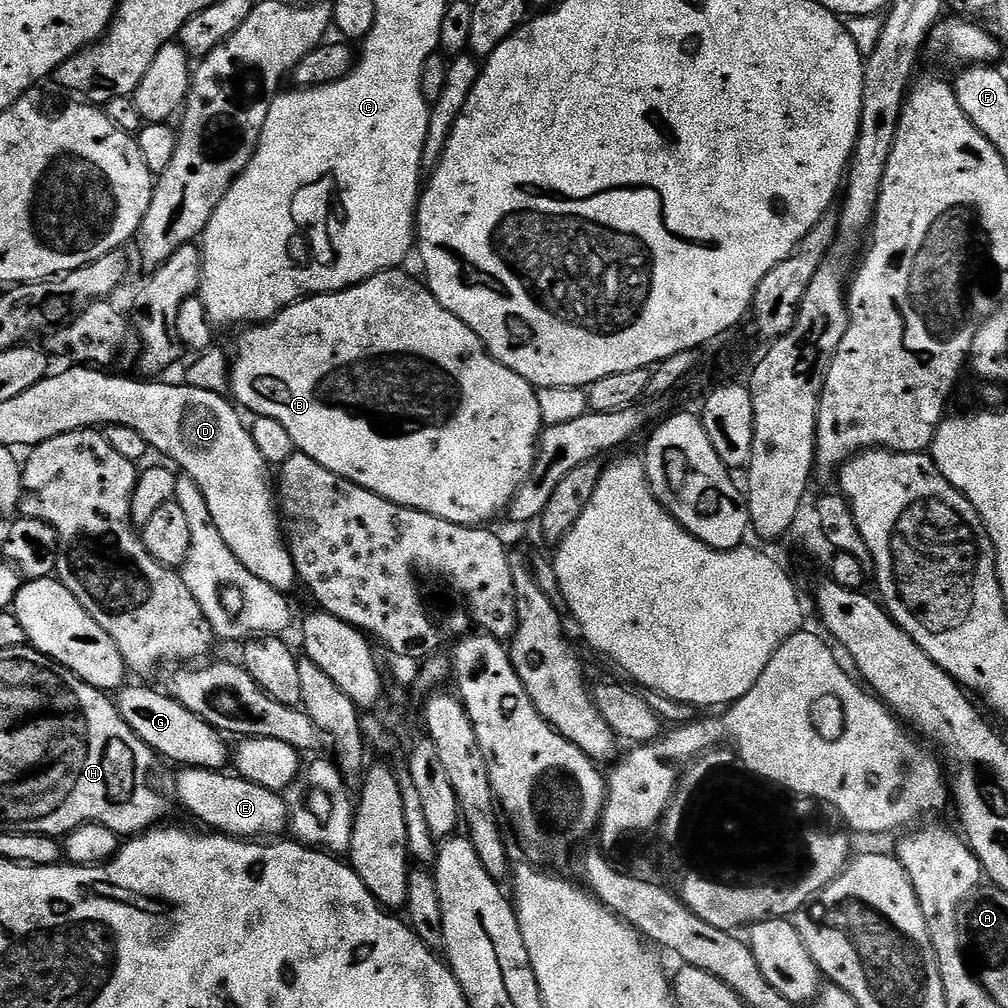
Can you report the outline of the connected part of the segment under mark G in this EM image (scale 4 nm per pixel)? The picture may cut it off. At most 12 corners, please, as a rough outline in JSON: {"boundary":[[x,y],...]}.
{"boundary":[[167,691],[115,693],[157,757],[220,770],[229,741]]}

